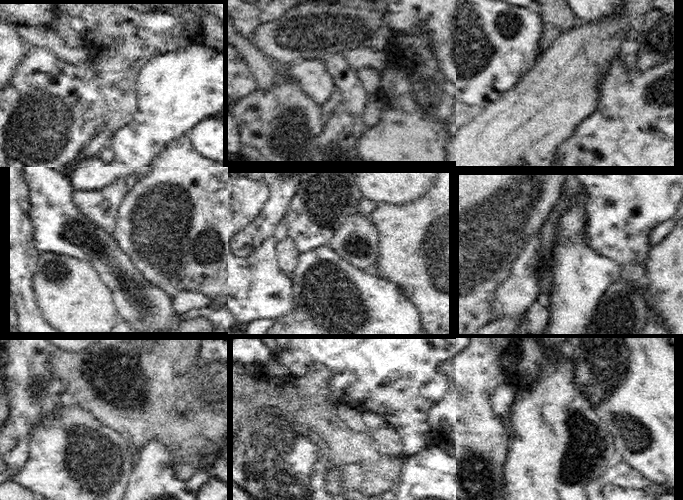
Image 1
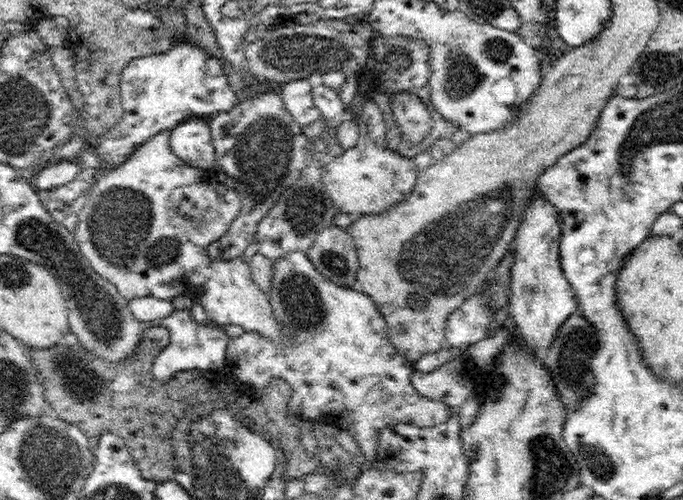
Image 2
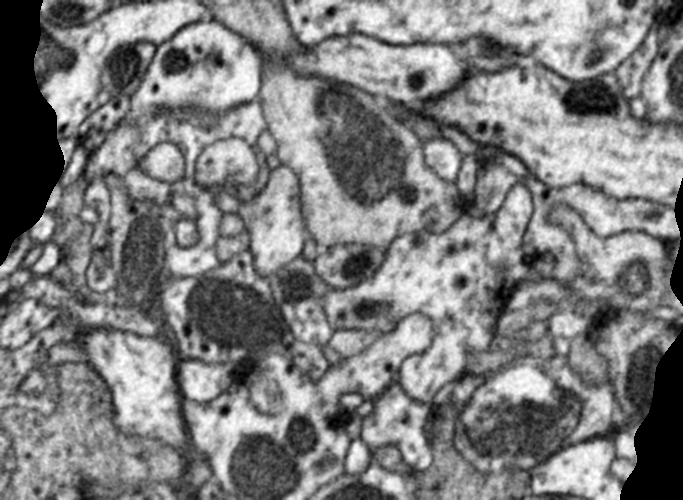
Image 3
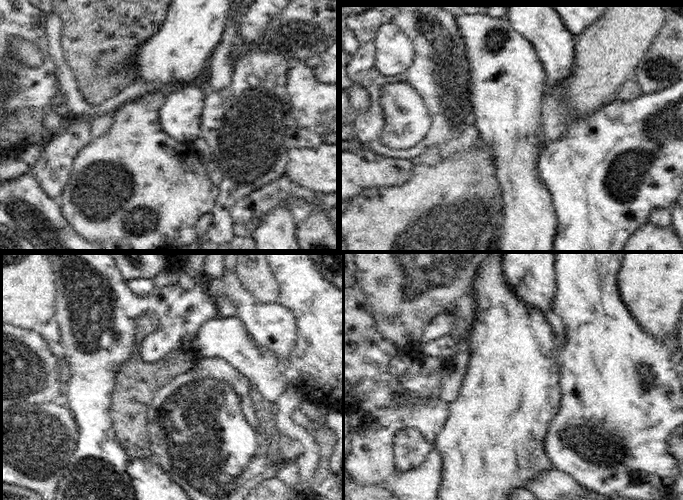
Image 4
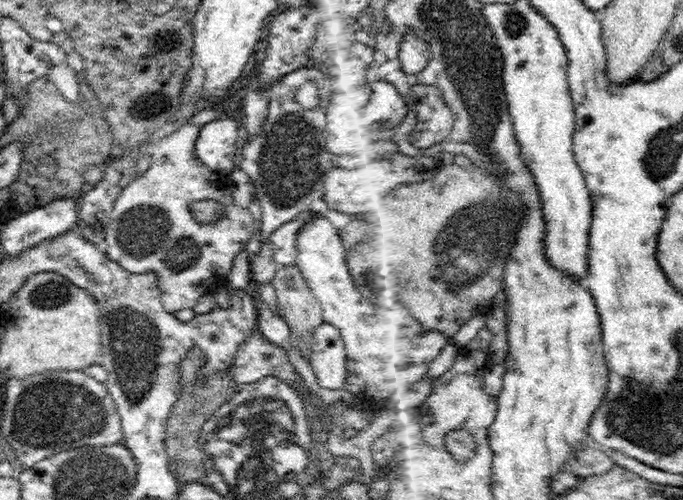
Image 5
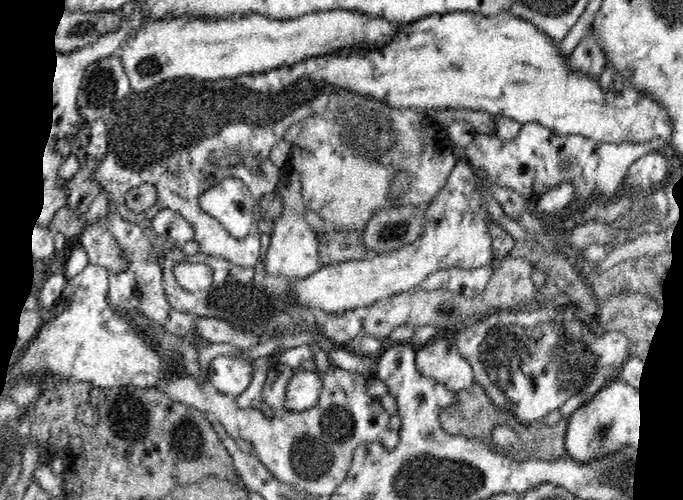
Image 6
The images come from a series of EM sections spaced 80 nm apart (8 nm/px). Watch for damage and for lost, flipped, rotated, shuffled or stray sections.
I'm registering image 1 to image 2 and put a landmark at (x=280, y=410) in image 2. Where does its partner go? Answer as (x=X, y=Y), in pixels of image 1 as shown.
(x=326, y=400)

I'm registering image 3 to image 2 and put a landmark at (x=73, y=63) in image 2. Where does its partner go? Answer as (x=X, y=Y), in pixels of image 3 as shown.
(x=101, y=482)

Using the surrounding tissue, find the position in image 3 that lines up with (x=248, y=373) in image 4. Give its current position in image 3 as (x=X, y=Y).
(x=459, y=364)

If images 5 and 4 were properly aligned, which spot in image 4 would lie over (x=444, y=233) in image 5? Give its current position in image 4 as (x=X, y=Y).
(x=407, y=237)

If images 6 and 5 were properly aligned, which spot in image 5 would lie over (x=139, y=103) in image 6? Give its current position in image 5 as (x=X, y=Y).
(x=477, y=14)

